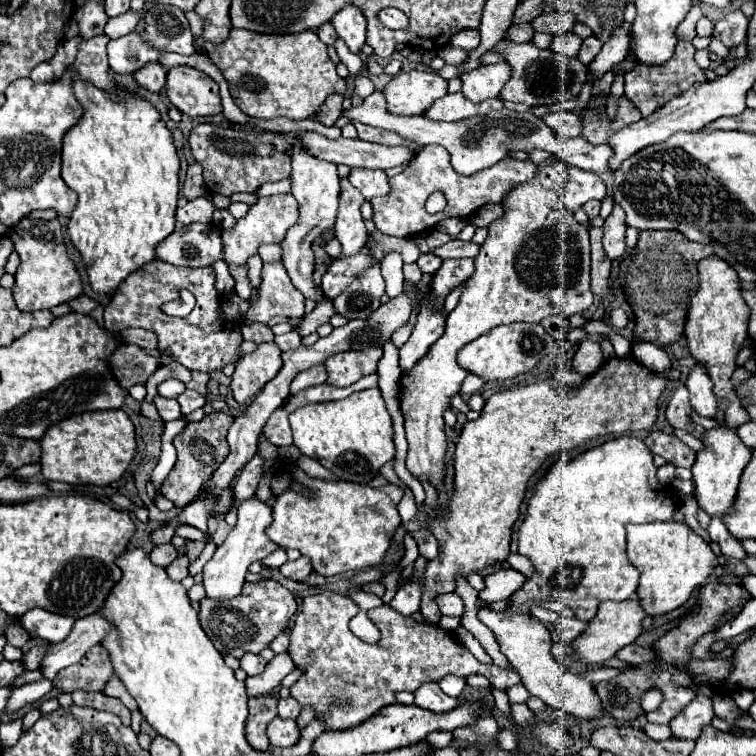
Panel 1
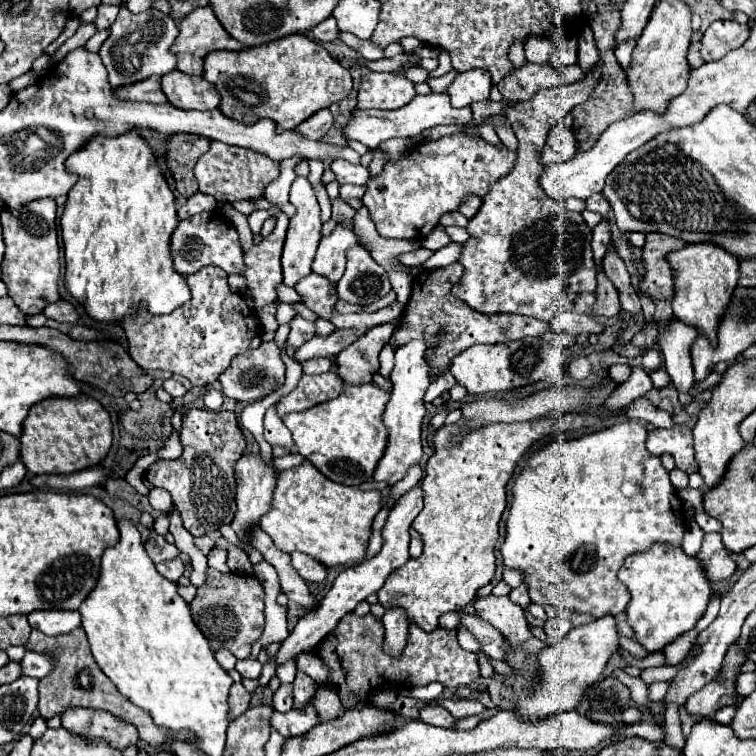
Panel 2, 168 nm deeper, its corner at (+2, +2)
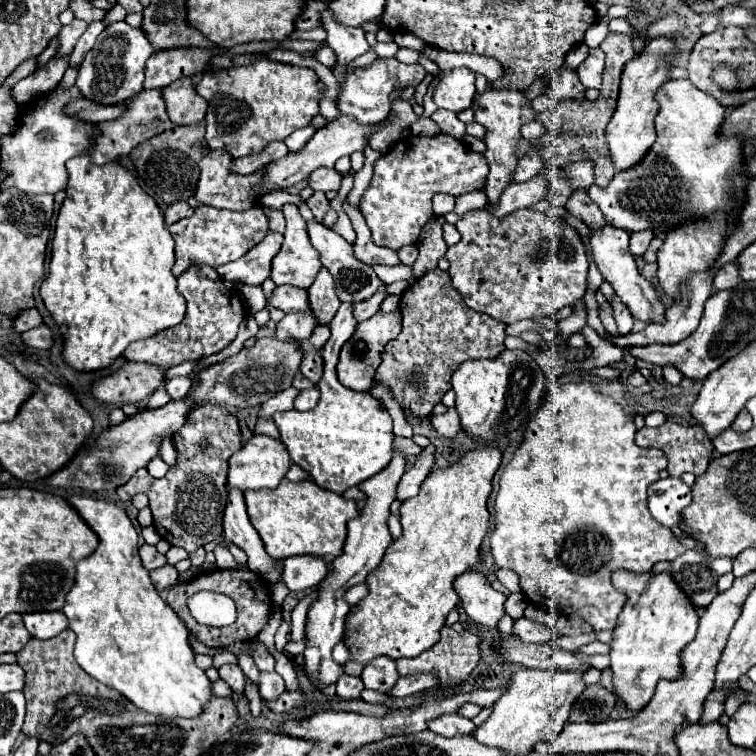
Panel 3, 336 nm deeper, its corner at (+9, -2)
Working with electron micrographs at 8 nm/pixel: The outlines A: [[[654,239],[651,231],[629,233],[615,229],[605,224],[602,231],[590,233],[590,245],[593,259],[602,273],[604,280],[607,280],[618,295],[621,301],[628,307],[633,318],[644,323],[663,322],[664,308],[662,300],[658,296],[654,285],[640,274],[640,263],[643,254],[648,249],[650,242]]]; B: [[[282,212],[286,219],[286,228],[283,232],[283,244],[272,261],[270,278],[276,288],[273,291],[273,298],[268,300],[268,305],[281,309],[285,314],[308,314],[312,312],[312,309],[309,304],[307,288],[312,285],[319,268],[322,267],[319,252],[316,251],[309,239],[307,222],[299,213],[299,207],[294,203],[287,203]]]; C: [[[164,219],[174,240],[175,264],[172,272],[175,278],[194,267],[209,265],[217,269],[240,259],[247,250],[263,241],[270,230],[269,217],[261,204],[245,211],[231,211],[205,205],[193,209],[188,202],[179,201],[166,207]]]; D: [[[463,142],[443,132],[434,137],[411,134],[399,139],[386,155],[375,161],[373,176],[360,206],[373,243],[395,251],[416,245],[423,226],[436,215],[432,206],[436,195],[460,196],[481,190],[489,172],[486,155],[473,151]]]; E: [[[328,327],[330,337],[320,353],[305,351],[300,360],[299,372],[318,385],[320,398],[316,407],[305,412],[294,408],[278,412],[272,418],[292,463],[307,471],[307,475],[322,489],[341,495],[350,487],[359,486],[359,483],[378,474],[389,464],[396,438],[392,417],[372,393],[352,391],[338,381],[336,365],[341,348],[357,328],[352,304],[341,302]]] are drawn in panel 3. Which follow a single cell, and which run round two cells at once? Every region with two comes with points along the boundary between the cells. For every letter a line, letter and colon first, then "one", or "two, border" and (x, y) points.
A: two, border (630, 233), (628, 250), (638, 259)
B: two, border (276, 286), (293, 284), (306, 289)
C: two, border (194, 209), (189, 216), (180, 218), (168, 226)
D: one
E: two, border (320, 353), (323, 362), (322, 375), (317, 384)

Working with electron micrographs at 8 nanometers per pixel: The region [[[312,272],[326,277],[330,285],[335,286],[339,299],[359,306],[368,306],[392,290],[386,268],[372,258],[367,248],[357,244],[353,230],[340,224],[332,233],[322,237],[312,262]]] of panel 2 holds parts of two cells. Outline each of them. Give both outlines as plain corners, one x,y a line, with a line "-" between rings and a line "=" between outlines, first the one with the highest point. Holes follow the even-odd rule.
338,224
329,235
322,237
312,262
312,272
326,277
330,285
337,286
343,277
347,248
357,245
353,230
=
357,244
347,248
345,271
335,288
339,299
368,306
385,297
392,285
386,268
372,258
367,248

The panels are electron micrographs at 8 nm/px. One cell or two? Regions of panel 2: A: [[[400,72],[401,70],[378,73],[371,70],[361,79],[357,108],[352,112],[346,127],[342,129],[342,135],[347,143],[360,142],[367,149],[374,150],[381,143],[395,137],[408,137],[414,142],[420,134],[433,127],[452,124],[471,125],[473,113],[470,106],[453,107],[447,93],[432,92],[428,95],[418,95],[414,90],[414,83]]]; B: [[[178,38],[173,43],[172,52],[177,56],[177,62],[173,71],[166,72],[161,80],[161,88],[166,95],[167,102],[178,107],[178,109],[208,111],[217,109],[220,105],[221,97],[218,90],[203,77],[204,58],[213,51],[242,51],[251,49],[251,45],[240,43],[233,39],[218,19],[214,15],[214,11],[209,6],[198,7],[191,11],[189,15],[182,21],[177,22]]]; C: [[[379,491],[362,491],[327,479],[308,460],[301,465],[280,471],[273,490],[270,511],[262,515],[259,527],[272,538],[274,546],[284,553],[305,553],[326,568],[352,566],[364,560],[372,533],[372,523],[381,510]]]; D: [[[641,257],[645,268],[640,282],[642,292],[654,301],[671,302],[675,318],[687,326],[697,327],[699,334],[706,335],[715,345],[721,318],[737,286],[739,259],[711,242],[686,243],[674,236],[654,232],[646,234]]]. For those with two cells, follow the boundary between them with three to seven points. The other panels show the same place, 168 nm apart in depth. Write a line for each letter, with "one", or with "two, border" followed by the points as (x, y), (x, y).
A: two, border (416, 93), (407, 103), (396, 109), (356, 108)
B: two, border (175, 67), (177, 70), (187, 74), (202, 76)
C: one
D: two, border (687, 243), (677, 250), (668, 252), (664, 256), (671, 269), (673, 287), (671, 301)

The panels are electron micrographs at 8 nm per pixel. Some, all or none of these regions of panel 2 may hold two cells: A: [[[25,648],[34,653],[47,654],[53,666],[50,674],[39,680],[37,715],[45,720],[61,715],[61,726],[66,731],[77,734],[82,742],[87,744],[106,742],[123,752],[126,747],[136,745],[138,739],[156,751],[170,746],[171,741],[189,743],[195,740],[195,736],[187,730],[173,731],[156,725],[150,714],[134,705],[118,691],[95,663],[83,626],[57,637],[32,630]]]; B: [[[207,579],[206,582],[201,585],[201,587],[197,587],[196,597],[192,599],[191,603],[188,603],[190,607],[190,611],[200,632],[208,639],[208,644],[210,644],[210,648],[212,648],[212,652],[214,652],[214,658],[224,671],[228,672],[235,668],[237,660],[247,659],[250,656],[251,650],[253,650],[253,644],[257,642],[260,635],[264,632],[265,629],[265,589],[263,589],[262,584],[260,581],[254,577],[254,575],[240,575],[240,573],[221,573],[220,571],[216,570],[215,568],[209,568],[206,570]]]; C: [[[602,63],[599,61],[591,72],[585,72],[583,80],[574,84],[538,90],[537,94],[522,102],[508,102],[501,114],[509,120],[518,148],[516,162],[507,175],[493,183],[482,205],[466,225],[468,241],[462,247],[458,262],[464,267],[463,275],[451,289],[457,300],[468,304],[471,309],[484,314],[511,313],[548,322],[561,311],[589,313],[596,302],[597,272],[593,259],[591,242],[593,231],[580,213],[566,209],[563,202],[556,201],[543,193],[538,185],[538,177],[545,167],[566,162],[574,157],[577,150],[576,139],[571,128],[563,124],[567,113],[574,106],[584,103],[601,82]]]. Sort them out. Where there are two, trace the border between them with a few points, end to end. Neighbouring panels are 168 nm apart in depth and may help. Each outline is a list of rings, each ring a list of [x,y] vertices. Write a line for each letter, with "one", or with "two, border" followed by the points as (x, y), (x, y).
A: two, border (61, 714), (69, 707), (75, 706), (104, 709), (128, 722), (136, 730), (138, 738)
B: two, border (214, 652), (225, 648), (237, 659)
C: two, border (561, 121), (556, 122), (547, 131), (545, 143), (539, 155), (539, 160), (545, 166)

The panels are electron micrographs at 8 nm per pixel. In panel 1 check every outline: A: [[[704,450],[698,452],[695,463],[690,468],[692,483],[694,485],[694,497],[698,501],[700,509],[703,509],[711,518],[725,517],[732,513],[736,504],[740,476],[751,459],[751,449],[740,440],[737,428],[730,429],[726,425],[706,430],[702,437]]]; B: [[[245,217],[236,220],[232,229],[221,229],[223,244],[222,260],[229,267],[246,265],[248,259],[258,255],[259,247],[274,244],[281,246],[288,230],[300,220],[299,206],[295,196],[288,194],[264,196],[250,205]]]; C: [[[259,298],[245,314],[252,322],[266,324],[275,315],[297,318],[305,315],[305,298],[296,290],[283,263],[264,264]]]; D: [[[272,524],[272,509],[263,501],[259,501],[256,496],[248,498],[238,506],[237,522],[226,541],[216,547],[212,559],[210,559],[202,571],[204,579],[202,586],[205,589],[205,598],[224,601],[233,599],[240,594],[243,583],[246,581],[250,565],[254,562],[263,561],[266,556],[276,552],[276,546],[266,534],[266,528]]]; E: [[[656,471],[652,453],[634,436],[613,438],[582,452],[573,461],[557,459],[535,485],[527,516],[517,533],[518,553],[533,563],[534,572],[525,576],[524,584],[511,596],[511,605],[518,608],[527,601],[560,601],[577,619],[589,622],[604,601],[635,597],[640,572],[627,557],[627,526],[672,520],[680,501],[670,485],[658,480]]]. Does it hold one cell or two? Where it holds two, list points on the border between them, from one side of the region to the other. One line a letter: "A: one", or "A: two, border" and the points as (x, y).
A: one
B: one
C: one
D: one
E: one

